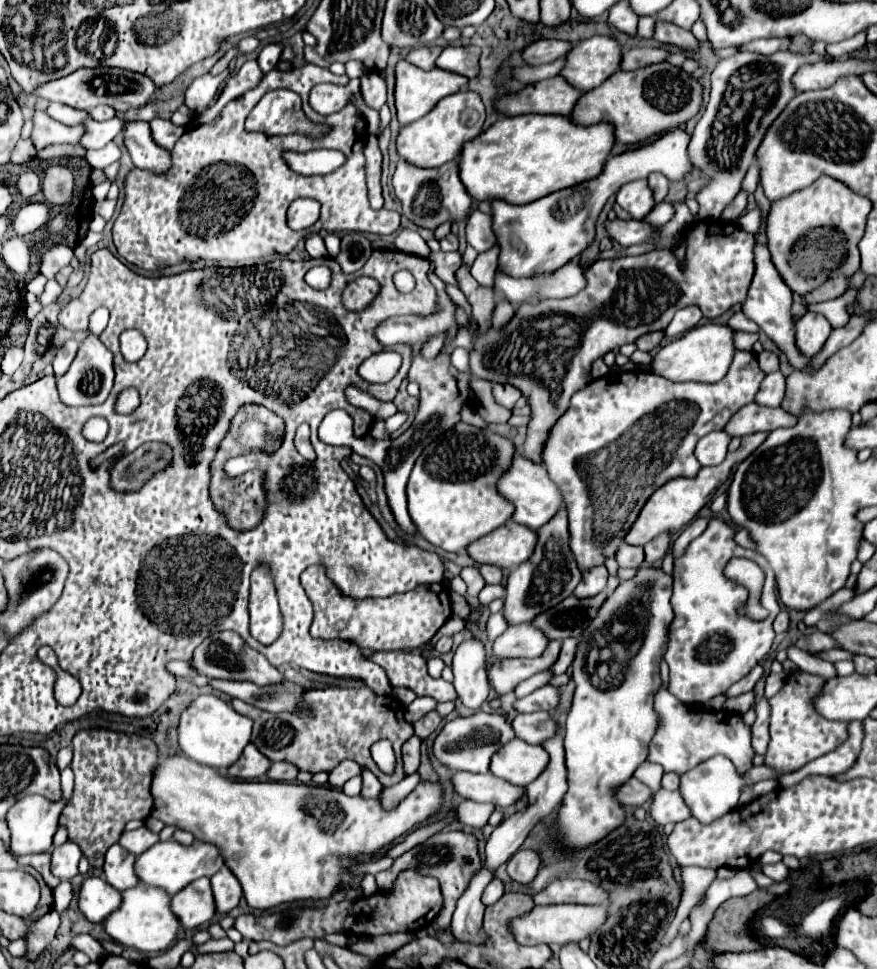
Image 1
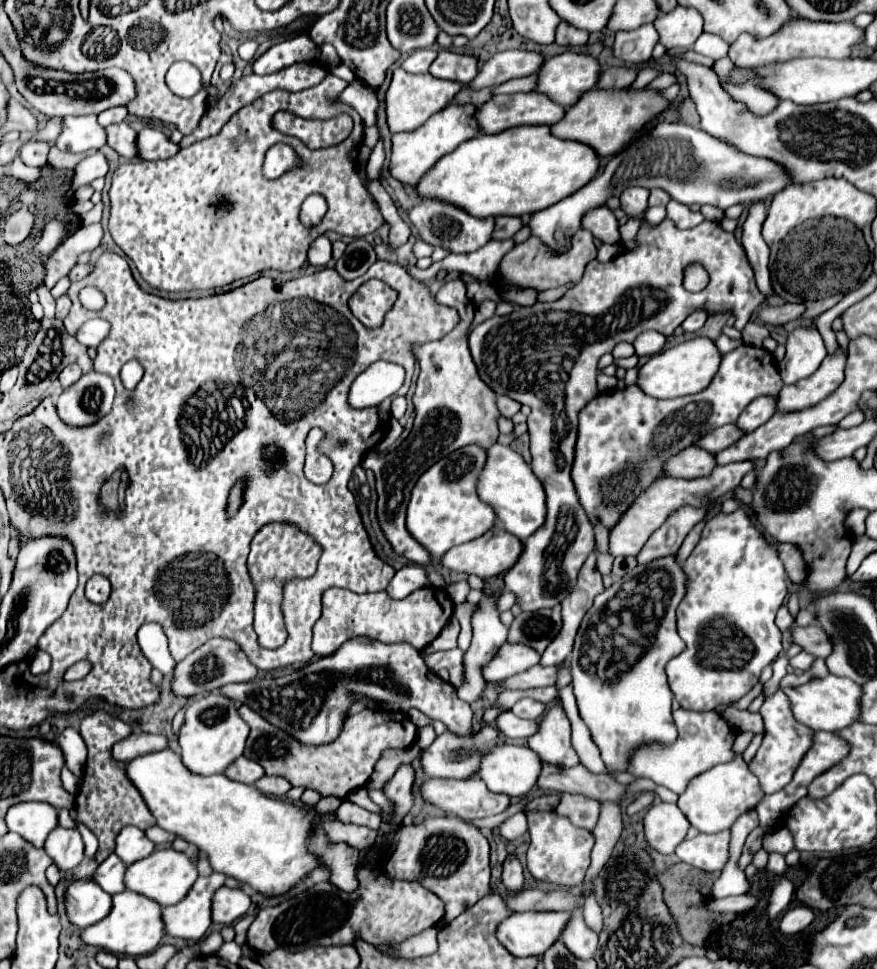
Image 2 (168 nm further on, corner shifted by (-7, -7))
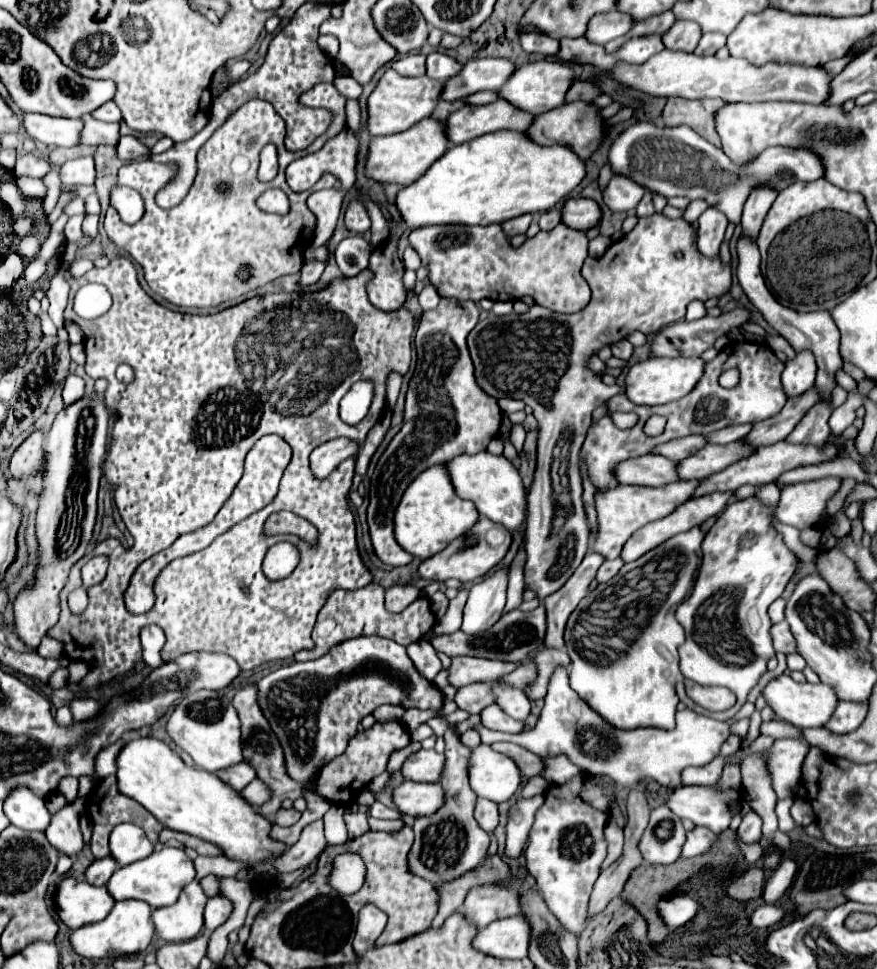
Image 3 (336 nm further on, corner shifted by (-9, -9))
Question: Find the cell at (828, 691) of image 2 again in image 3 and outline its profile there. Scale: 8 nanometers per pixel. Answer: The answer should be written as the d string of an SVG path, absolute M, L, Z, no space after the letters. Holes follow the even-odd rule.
M779 675L771 679L761 693L767 701L767 705L787 723L795 727L823 727L829 721L829 715L833 713L833 707L837 705L837 695L833 695L833 689L825 683L811 685L811 683L797 683L789 675Z

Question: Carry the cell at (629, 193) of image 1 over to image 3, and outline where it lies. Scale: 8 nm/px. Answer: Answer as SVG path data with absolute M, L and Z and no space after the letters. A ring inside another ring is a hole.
M613 173L613 177L609 179L603 191L603 201L611 211L631 211L637 207L643 195L645 195L645 189L641 185L633 183L625 175Z

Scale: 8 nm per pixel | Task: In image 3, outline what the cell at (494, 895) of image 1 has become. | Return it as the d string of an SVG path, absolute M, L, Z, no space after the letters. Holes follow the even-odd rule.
M535 795L529 799L519 797L517 803L509 809L509 821L507 821L507 847L505 855L507 857L519 857L527 843L529 829L533 825L537 809L543 805L543 795Z

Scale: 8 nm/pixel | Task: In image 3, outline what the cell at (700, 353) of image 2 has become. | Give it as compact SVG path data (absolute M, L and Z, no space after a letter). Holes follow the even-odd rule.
M649 357L645 361L635 363L625 377L625 395L635 405L665 405L685 397L703 375L703 359L699 357Z

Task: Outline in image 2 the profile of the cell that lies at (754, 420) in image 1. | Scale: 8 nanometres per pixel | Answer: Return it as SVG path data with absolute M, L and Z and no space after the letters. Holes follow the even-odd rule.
M723 425L715 431L711 431L707 437L703 437L703 441L699 441L699 447L703 449L711 449L711 453L719 453L727 447L731 447L735 441L739 441L745 435L743 429L739 429L737 425Z

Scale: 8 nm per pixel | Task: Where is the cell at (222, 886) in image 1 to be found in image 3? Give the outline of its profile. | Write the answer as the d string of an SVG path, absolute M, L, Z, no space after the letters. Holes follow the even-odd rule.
M217 895L217 897L211 897L205 905L205 915L203 915L203 921L205 921L205 929L209 931L215 931L219 925L223 925L227 921L227 917L231 915L231 901L223 895Z

